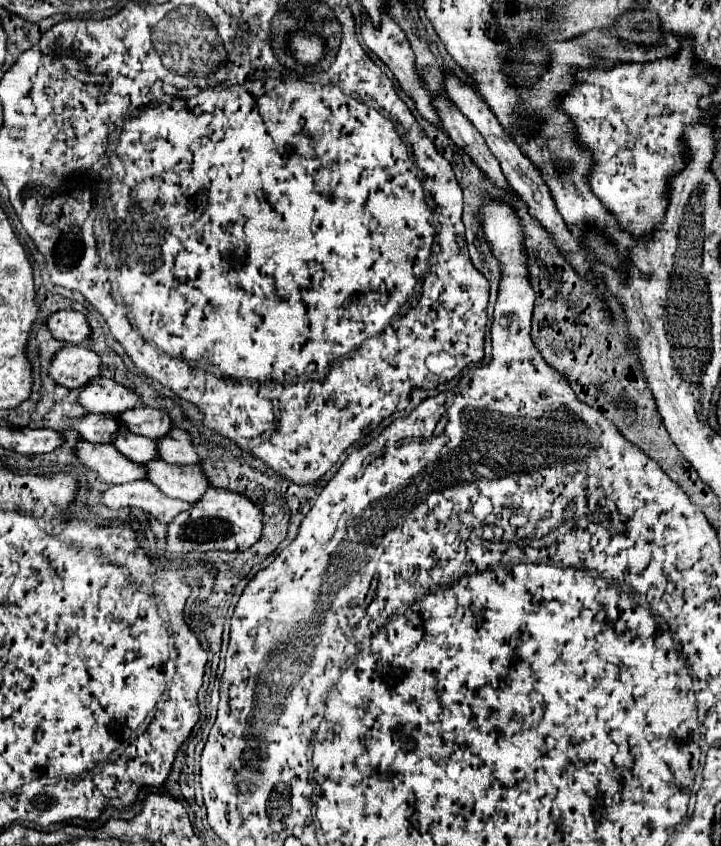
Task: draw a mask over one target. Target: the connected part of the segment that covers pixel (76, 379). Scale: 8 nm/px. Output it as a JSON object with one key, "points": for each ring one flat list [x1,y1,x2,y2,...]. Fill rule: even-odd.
{"points":[[66,345,50,365,50,377,66,389,82,389,100,375,100,357,78,345]]}

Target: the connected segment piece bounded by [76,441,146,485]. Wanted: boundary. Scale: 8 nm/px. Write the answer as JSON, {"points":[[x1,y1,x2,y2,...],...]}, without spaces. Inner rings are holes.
{"points":[[80,441,76,445,76,455,80,463,84,463,88,469,98,473,100,479,112,483,112,485,122,485,130,481,140,481,146,479,146,469,122,453,114,449,114,445,98,445,98,443,88,443]]}

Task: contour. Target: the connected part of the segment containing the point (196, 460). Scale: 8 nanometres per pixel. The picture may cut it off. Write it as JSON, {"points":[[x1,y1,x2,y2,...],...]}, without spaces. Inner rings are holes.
{"points":[[172,429,166,437,156,439,160,457,170,465,200,465,200,455,194,449,190,433,184,429]]}

